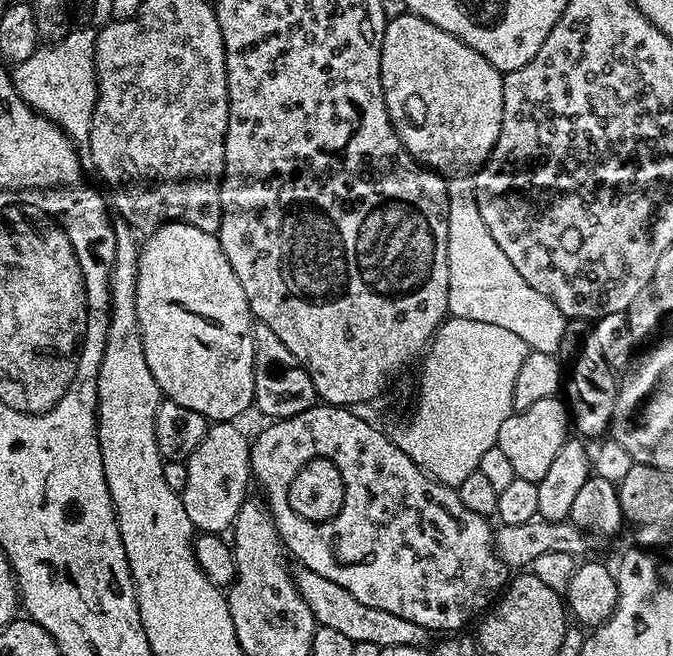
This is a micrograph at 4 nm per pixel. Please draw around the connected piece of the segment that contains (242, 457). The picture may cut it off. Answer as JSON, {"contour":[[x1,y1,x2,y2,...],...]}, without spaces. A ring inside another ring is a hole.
{"contour":[[236,422,213,423,202,442,198,442,196,449,188,455,186,486,180,493,180,501,182,506,186,506,186,518,190,518,197,533,227,533,238,518,242,502,249,499,252,446,249,437,244,437,244,432,238,425]]}

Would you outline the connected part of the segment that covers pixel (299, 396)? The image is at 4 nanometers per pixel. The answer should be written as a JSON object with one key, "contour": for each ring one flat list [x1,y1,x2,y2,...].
{"contour":[[257,323,252,329,254,334,254,408,272,420,285,420,294,414,302,414,302,410,311,408,318,397,314,390,314,382,310,374,286,350,286,342,270,330,270,326]]}

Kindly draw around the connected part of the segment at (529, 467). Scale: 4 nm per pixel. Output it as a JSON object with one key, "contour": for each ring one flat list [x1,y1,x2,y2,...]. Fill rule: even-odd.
{"contour":[[551,396,542,398,542,402,534,402,534,406,526,406,526,410,521,412,513,411,506,422,502,422,502,430,498,430,496,447,506,454,510,466,514,466,517,480,537,484,545,476,554,454,558,454,558,446,562,446,569,436,570,417,567,407,563,399]]}

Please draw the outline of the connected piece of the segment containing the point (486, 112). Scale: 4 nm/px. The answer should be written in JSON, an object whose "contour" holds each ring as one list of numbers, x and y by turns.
{"contour":[[407,11,384,25,380,77,390,122,402,146,419,164,441,174,464,174,467,168,479,169,488,159,502,130,504,76,478,50,470,50,454,34,446,34,434,22]]}

